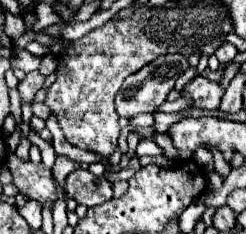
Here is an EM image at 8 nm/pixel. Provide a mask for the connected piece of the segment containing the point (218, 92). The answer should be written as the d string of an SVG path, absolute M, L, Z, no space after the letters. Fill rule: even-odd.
M196 77L184 87L182 95L190 97L194 101L194 107L216 109L224 97L224 87L206 77Z

